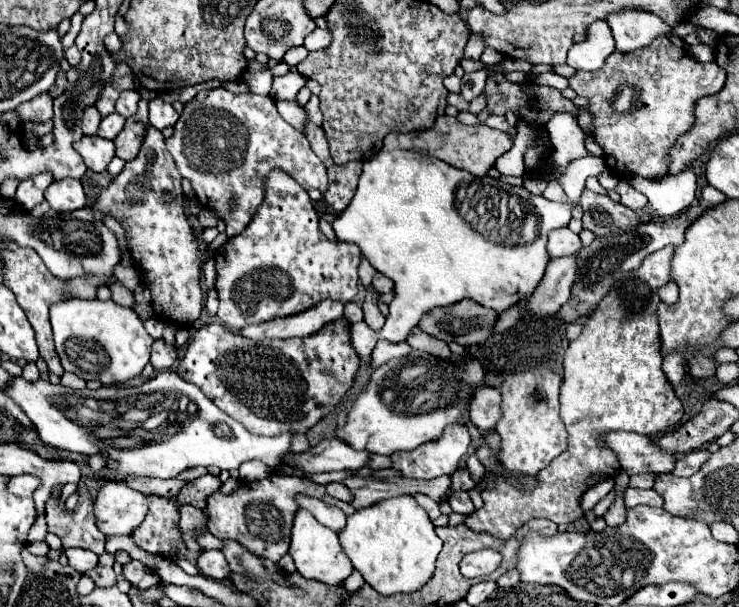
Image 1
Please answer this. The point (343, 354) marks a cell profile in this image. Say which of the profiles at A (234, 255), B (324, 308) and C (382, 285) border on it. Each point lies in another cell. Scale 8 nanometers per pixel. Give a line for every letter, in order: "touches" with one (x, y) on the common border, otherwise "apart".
A: touches (227, 327)
B: touches (291, 336)
C: apart

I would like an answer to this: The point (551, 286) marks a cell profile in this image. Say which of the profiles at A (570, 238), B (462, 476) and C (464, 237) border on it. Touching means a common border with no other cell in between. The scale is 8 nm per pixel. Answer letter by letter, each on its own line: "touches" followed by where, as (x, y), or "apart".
A: touches (564, 255)
B: apart
C: touches (540, 280)

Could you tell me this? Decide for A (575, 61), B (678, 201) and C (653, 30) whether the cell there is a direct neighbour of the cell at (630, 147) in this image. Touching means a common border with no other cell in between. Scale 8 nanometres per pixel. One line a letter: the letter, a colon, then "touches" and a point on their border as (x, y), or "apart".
A: touches (597, 68)
B: touches (646, 177)
C: touches (642, 46)

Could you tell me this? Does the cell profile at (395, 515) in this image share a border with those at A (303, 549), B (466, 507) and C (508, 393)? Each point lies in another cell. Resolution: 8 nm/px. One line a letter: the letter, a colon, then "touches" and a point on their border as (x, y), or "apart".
A: touches (344, 551)
B: apart
C: apart

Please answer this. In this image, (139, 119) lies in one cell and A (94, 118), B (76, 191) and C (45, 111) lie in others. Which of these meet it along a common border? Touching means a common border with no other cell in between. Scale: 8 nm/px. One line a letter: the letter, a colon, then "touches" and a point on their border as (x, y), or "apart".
A: apart
B: apart
C: apart

